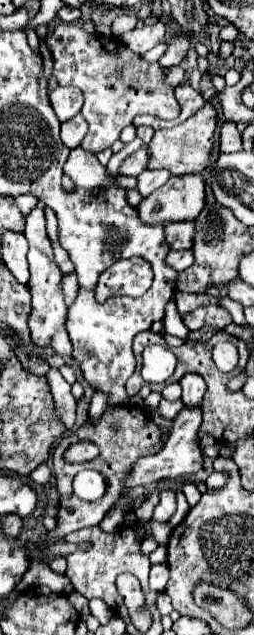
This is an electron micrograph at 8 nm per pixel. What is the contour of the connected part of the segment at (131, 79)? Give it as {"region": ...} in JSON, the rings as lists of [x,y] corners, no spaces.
{"region":[[[58,24],[48,30],[46,48],[54,62],[54,78],[60,86],[76,86],[84,94],[84,118],[88,132],[80,148],[98,154],[110,148],[124,126],[132,124],[138,114],[152,114],[162,120],[174,120],[180,104],[174,98],[174,86],[164,82],[166,68],[158,62],[150,64],[134,54],[120,38],[84,32],[78,24]]]}

